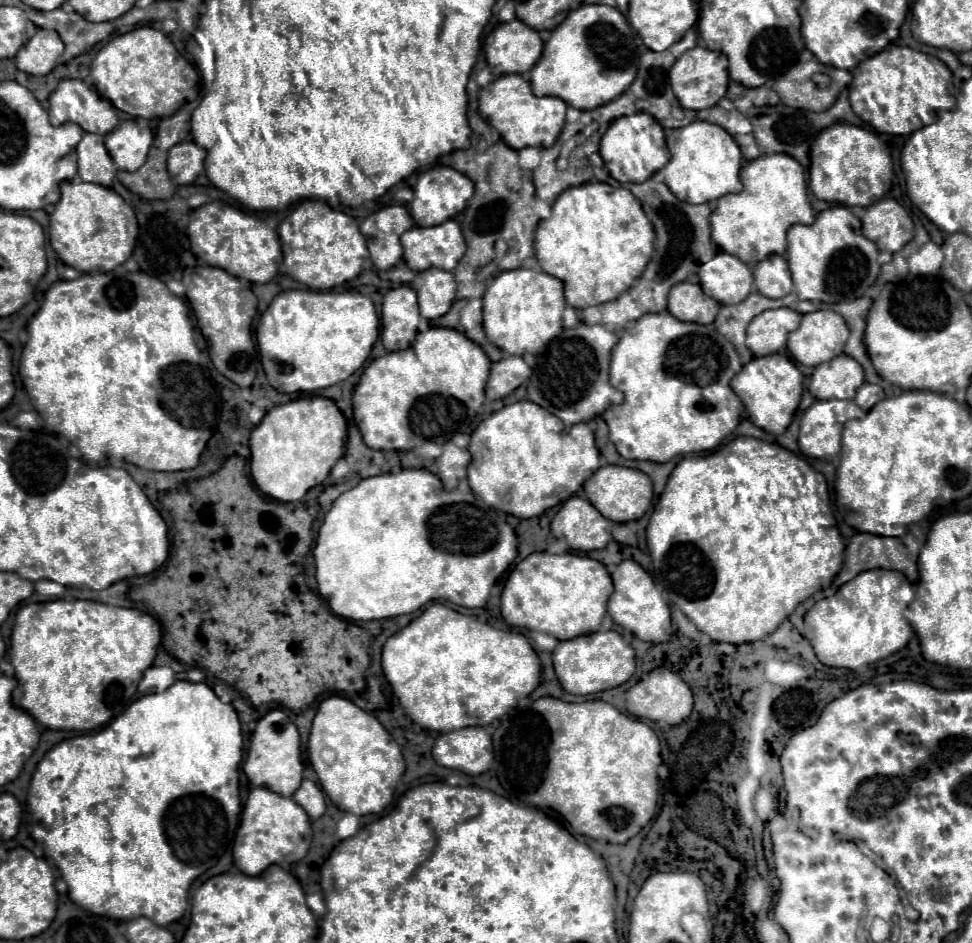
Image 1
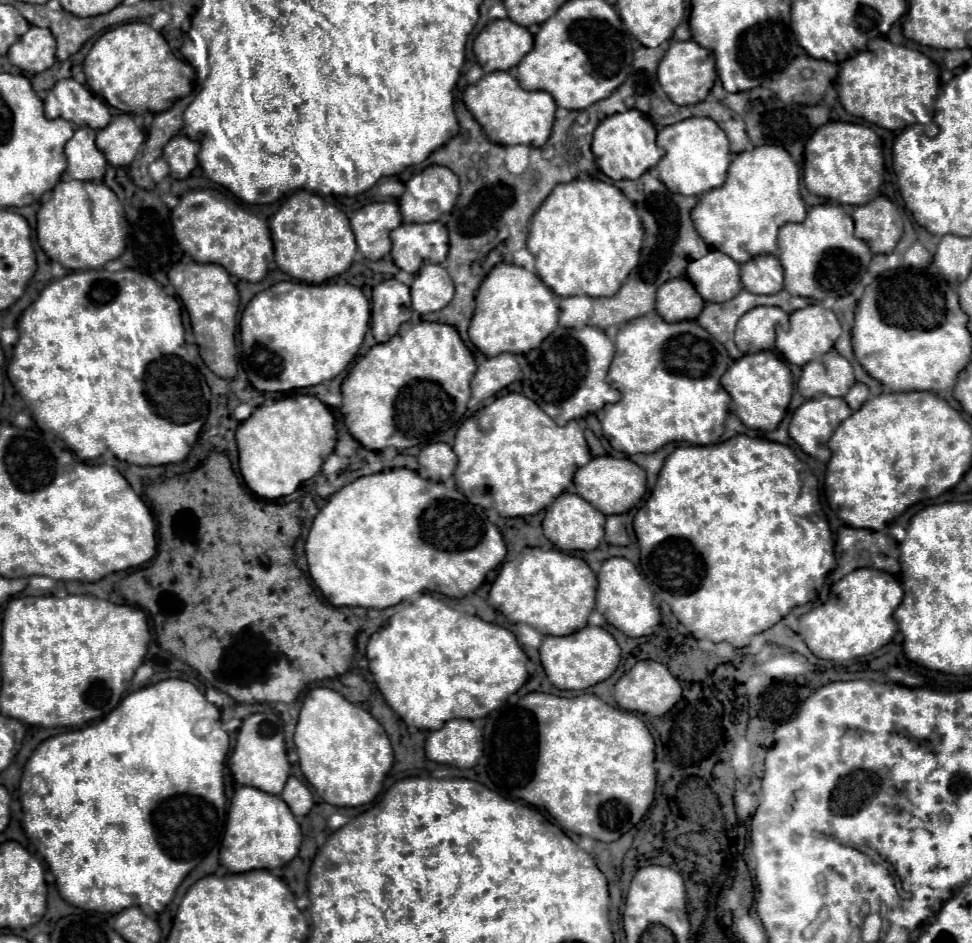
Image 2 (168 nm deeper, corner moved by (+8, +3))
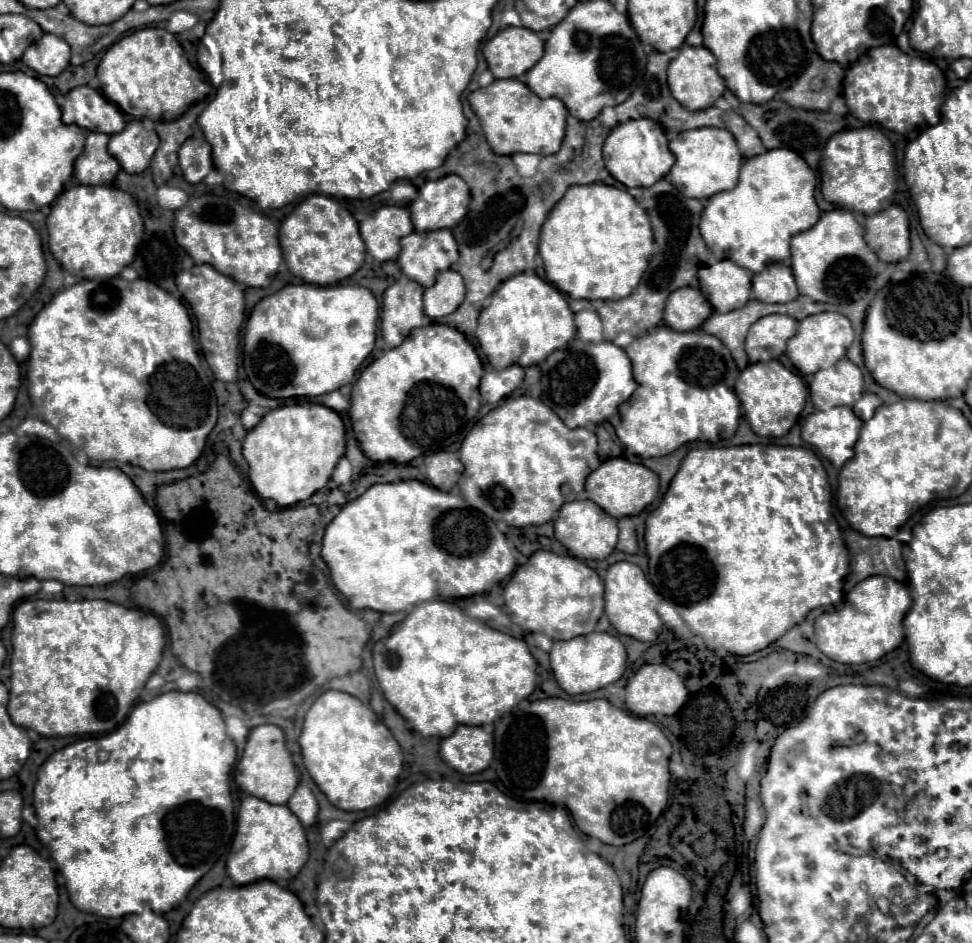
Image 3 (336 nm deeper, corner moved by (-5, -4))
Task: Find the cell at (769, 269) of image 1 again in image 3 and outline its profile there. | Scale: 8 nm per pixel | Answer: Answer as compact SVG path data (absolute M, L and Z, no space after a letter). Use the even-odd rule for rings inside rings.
M773 263L753 277L755 299L763 303L789 303L799 297L789 265Z

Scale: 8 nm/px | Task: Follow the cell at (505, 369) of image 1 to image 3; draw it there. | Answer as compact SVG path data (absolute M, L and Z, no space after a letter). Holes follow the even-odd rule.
M509 365L501 371L489 371L483 375L479 391L485 403L499 403L505 399L509 393L513 393L521 383L523 383L525 371L523 367Z

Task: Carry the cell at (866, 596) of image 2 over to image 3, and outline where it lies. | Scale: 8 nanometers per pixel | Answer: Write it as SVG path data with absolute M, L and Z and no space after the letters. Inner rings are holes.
M873 575L845 595L843 609L823 613L815 621L815 643L821 653L839 663L867 663L897 649L903 641L903 619L911 607L909 587L895 579Z

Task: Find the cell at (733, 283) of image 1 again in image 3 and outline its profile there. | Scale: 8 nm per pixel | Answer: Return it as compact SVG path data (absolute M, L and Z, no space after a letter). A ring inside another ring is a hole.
M725 259L699 269L699 287L713 309L725 313L739 309L749 301L751 275L751 271Z

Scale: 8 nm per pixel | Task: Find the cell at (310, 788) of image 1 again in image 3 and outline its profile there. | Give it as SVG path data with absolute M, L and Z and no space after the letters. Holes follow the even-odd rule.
M299 785L293 793L293 797L289 799L287 807L293 811L293 815L297 815L297 819L301 821L303 827L311 827L315 821L317 821L317 811L319 811L319 805L317 805L317 799L315 795L311 793L309 787L305 785Z

